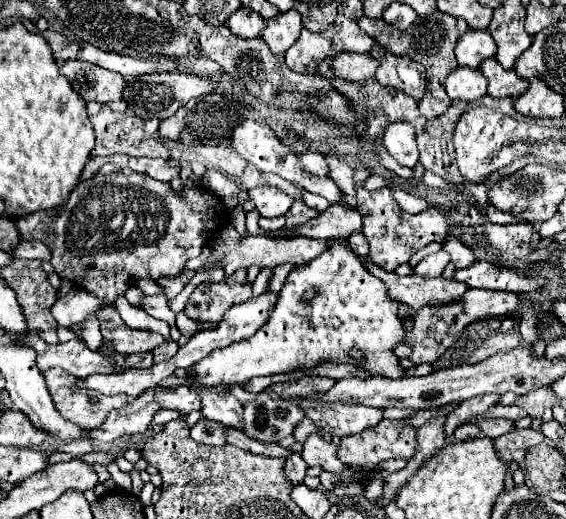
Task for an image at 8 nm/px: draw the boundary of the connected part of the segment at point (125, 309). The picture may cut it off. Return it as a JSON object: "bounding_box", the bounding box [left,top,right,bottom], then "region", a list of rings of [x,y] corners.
{"bounding_box":[114,297,170,339],"region":[[[118,297],[114,301],[114,307],[120,311],[120,317],[124,319],[124,323],[128,327],[142,329],[142,331],[156,331],[156,333],[164,335],[166,339],[170,337],[170,325],[168,323],[154,319],[154,317],[148,317],[148,313],[144,313],[144,309],[130,305],[126,297]]]}

